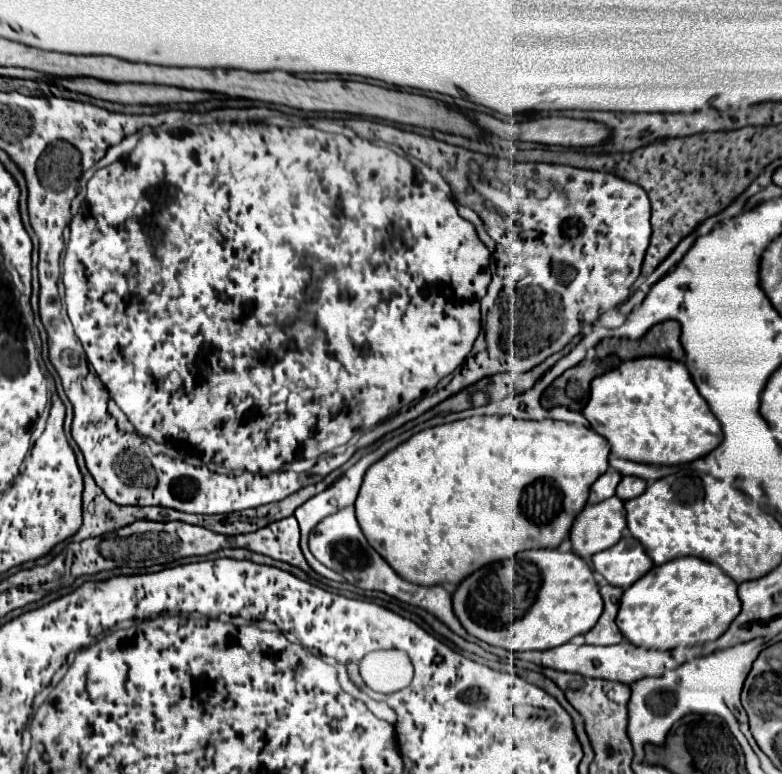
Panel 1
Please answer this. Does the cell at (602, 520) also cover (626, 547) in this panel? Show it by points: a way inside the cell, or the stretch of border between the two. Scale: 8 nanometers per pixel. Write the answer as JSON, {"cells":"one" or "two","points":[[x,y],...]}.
{"cells":"two","points":[[591,565],[591,558],[596,553],[608,550],[612,545],[618,543],[622,538],[623,532],[626,531]]}

